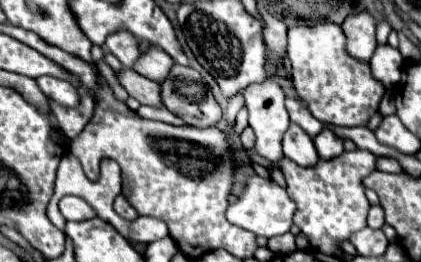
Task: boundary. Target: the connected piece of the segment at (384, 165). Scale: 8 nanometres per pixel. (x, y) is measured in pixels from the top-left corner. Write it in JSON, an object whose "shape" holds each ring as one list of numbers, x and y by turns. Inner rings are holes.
{"shape":[[378,159,376,163,378,171,386,171,386,173,402,173,402,167,396,159]]}

